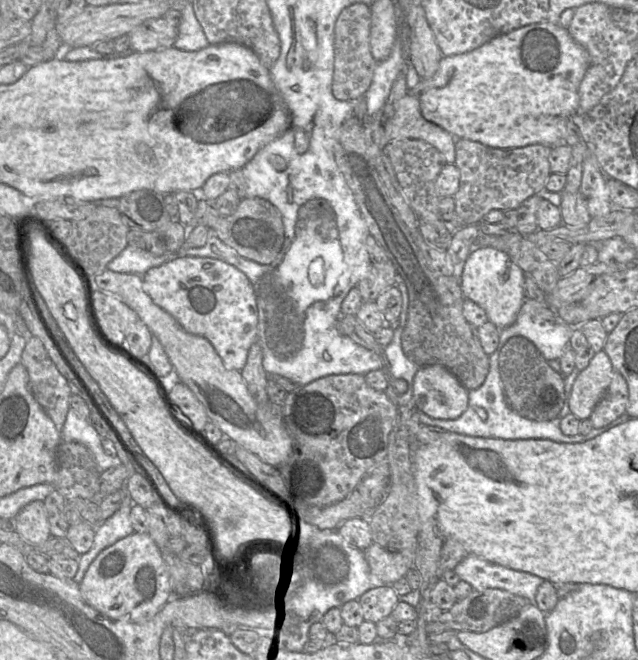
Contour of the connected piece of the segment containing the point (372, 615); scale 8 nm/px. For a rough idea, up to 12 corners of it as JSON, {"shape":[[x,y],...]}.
{"shape":[[391,585],[373,587],[358,599],[364,621],[390,616],[400,597]]}

